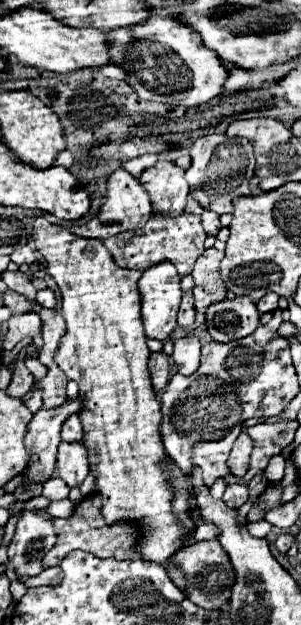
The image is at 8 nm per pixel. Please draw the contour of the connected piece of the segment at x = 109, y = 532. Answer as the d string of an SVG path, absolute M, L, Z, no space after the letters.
M98 494L86 496L84 502L74 508L74 514L70 518L56 518L54 524L56 524L54 528L58 532L58 542L42 558L44 568L58 566L66 554L70 554L72 550L80 550L80 548L84 552L90 552L100 558L116 558L116 560L138 560L140 558L140 552L136 550L136 542L138 542L136 530L132 528L132 524L130 526L128 524L118 524L118 526L104 524L102 516L100 516L100 496Z

